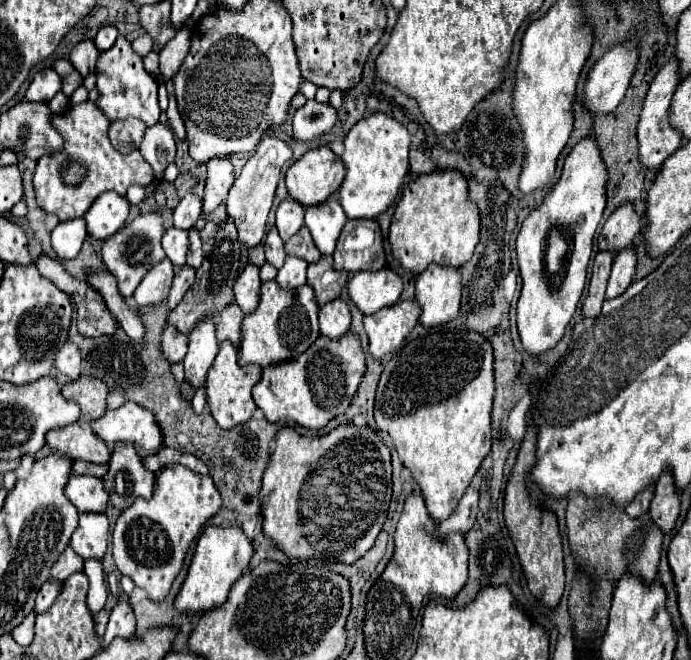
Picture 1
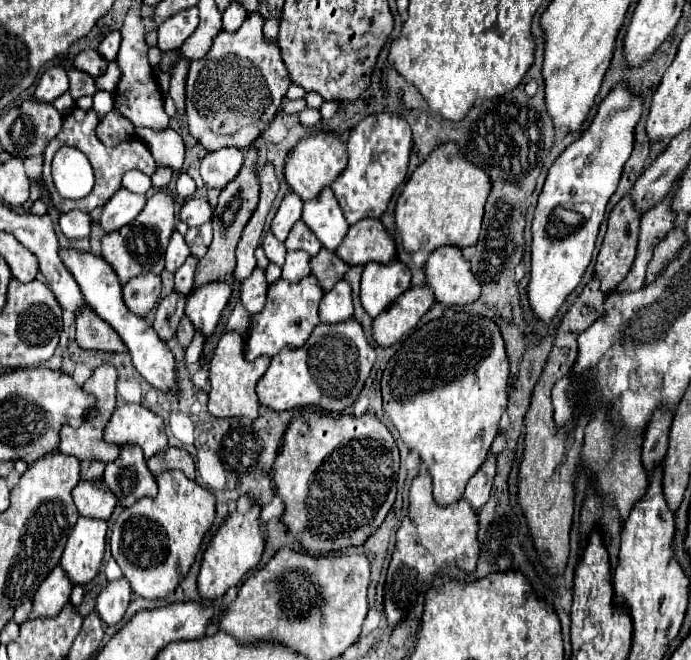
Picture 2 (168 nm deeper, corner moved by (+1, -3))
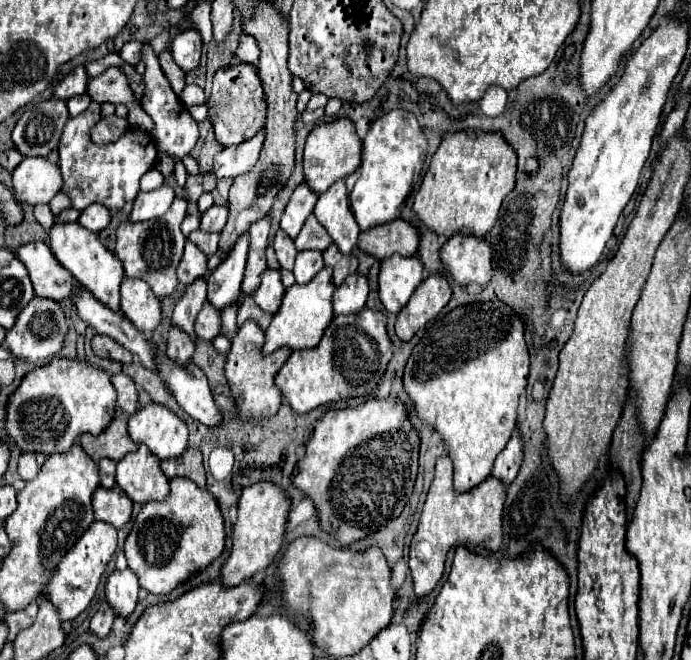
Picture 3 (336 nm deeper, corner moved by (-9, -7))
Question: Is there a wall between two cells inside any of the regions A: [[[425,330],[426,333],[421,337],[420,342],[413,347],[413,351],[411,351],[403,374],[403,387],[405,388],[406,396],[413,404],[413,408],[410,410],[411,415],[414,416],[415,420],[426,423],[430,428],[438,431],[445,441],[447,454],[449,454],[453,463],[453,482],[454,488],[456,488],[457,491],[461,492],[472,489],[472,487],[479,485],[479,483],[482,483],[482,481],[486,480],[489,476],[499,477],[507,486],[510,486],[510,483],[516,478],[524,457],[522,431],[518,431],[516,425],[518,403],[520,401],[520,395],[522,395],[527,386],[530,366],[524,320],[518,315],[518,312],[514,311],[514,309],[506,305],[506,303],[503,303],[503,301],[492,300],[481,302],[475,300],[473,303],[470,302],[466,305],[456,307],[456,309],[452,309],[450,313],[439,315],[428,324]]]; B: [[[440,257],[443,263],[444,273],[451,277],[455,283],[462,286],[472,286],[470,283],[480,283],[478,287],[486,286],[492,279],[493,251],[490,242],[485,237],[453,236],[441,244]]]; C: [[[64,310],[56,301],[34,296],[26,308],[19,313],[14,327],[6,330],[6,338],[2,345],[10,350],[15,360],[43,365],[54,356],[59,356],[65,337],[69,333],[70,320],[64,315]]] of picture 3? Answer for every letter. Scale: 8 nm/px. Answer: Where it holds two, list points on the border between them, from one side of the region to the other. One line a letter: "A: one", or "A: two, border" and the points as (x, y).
A: two, border (516, 430), (495, 457), (490, 471), (491, 475)
B: one
C: one

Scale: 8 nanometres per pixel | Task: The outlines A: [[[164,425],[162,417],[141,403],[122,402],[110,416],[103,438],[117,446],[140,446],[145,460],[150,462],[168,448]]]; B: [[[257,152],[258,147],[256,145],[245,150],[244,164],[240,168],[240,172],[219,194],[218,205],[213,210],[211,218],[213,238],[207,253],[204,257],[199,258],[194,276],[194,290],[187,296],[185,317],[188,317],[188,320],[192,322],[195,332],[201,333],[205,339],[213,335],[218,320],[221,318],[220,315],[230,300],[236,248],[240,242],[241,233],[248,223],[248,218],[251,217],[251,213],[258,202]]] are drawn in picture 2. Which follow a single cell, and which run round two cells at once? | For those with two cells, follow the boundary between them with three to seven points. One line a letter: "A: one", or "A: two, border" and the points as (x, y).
A: one
B: two, border (231, 281), (227, 279), (206, 282), (194, 290)

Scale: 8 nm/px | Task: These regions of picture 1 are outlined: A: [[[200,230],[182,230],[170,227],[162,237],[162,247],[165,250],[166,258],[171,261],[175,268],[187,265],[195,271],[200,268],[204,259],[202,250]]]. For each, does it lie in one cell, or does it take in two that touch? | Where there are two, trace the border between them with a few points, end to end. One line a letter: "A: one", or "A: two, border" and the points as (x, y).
A: two, border (189, 231), (187, 248), (185, 264)

